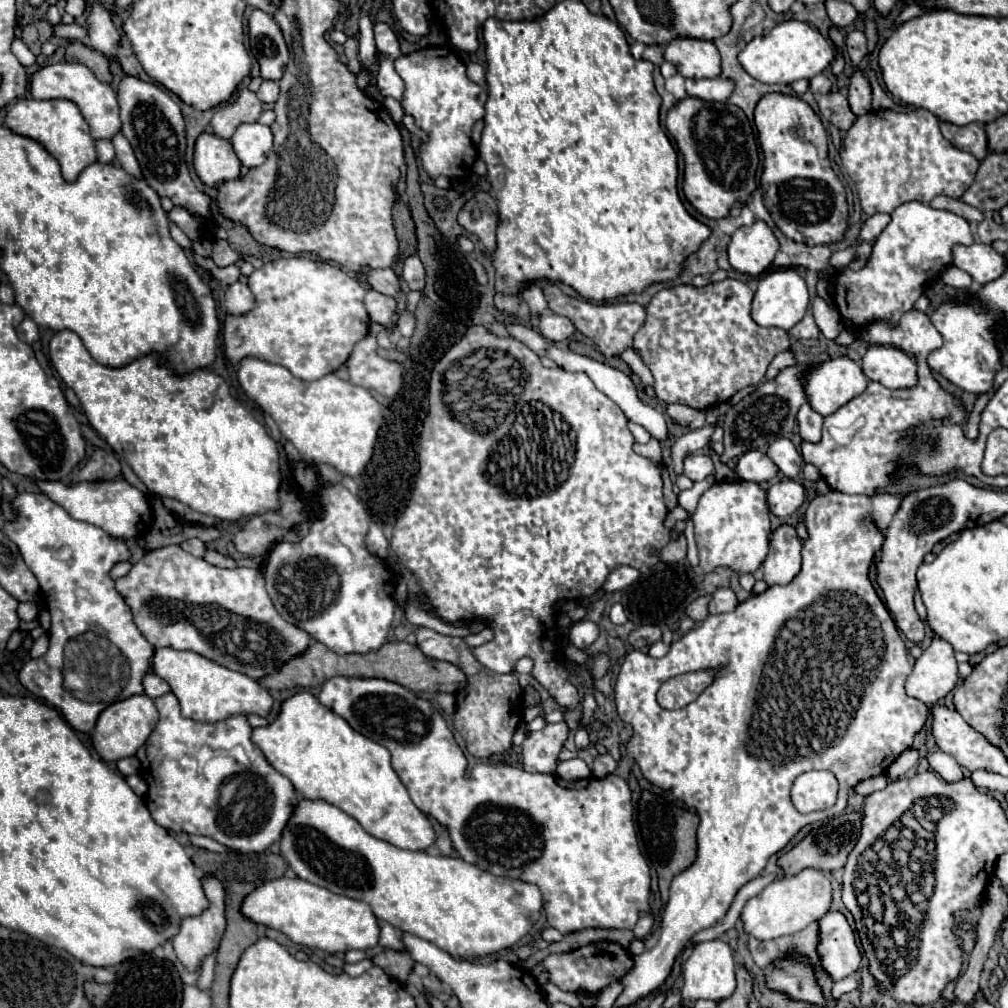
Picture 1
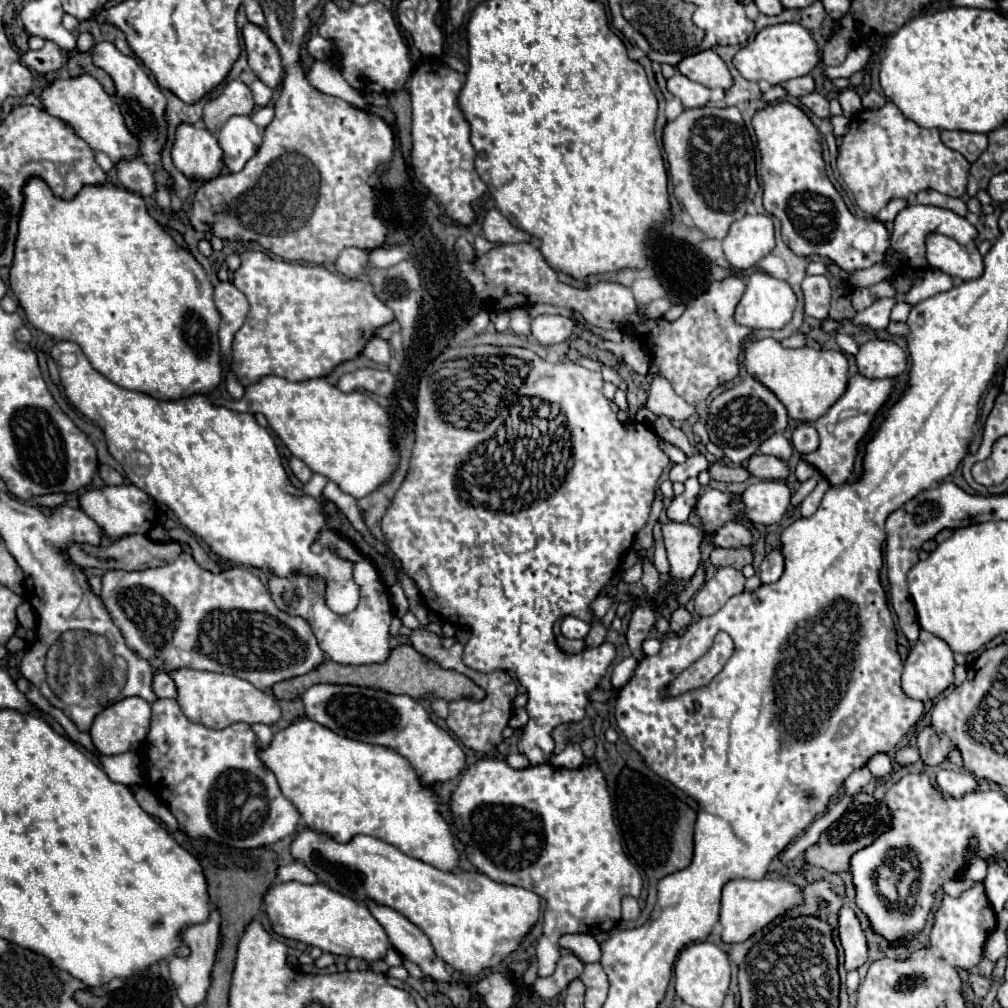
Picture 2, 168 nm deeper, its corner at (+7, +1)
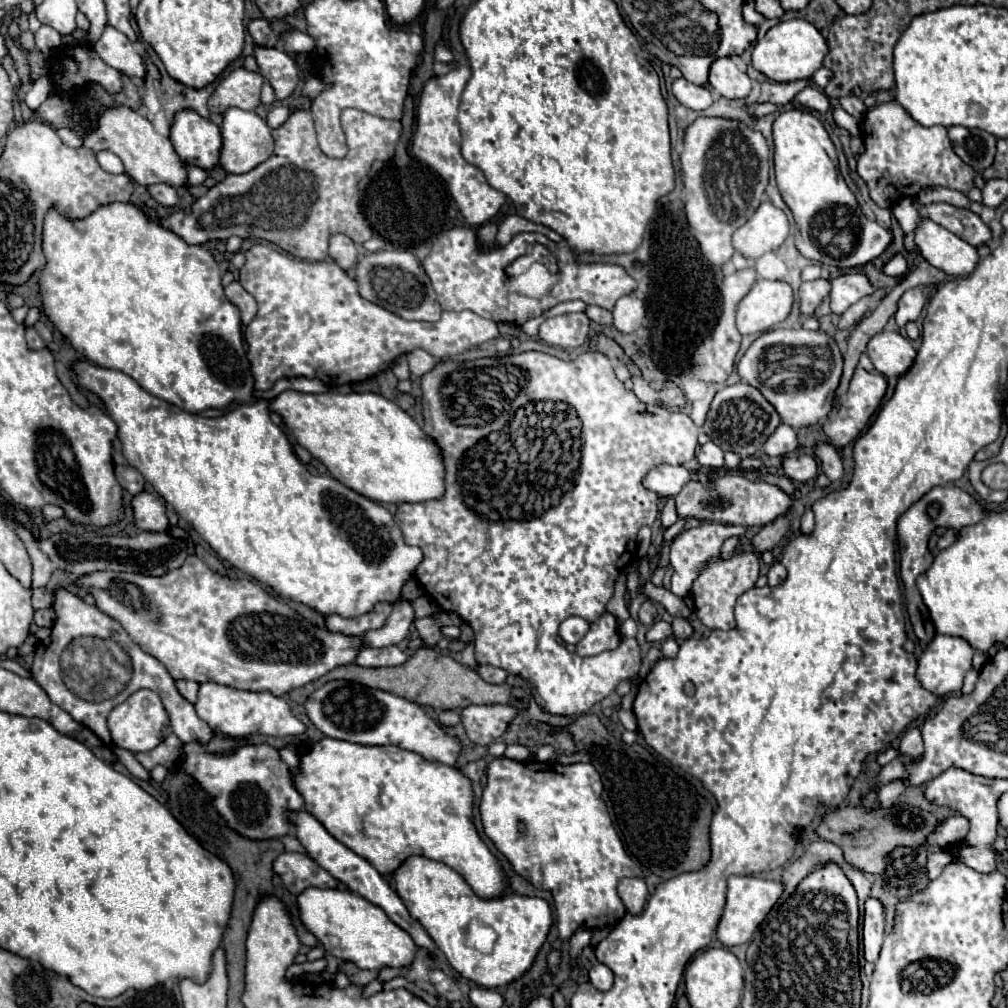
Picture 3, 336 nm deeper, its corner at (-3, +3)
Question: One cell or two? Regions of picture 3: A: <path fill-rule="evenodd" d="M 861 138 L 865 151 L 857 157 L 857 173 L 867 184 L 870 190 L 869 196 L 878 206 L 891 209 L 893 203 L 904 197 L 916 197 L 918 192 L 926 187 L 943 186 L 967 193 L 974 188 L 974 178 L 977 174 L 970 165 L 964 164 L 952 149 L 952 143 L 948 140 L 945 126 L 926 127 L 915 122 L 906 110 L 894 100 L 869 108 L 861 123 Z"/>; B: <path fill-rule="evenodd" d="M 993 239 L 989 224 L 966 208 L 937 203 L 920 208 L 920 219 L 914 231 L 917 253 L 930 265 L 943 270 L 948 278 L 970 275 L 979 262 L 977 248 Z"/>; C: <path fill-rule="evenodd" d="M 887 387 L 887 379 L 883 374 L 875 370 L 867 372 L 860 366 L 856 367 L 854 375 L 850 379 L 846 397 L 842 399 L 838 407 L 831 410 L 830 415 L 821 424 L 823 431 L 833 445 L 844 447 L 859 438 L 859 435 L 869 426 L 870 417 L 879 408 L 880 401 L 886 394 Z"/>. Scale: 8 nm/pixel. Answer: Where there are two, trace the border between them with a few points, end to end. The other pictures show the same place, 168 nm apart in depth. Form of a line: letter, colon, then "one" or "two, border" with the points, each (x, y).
A: one
B: two, border (920, 217), (923, 216), (939, 223), (976, 249)
C: one

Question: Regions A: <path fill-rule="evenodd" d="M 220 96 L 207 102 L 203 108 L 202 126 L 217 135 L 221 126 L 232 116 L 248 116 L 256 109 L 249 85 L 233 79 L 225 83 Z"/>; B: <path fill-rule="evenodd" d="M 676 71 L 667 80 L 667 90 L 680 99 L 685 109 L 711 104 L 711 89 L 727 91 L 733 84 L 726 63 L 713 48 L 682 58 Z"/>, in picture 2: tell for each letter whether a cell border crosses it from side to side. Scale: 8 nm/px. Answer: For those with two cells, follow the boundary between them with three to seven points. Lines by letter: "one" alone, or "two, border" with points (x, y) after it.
A: one
B: two, border (677, 71), (680, 71), (693, 81), (711, 88)

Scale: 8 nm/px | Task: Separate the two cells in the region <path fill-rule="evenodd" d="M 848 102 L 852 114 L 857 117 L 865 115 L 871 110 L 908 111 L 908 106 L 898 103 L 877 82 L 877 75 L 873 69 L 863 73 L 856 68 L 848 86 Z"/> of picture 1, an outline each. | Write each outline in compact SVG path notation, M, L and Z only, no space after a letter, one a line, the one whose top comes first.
M856 68L848 86L848 102L852 114L857 117L872 110L872 91L865 73Z
M868 69L865 74L872 91L872 110L908 111L908 106L898 103L887 91L880 87L880 84L877 82L877 75L873 69Z

